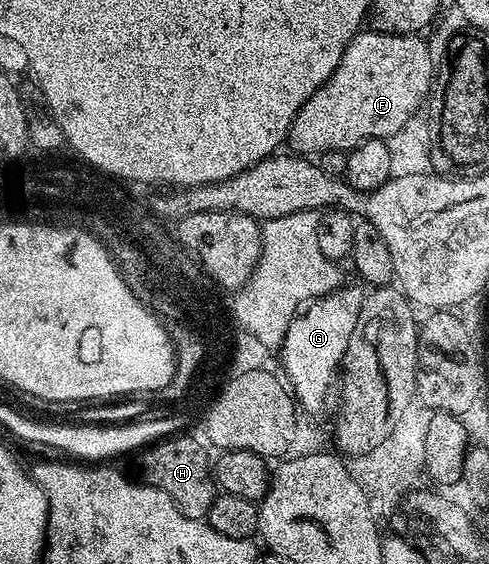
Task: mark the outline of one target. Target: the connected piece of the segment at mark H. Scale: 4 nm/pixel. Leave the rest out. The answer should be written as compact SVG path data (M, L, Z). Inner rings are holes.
M160 439L146 446L141 456L143 458L139 461L138 476L142 484L165 491L165 495L169 495L169 499L177 503L181 515L189 519L202 521L208 516L217 496L217 486L213 476L213 466L204 460L203 452L200 452L195 444L191 444L191 441L165 442Z

